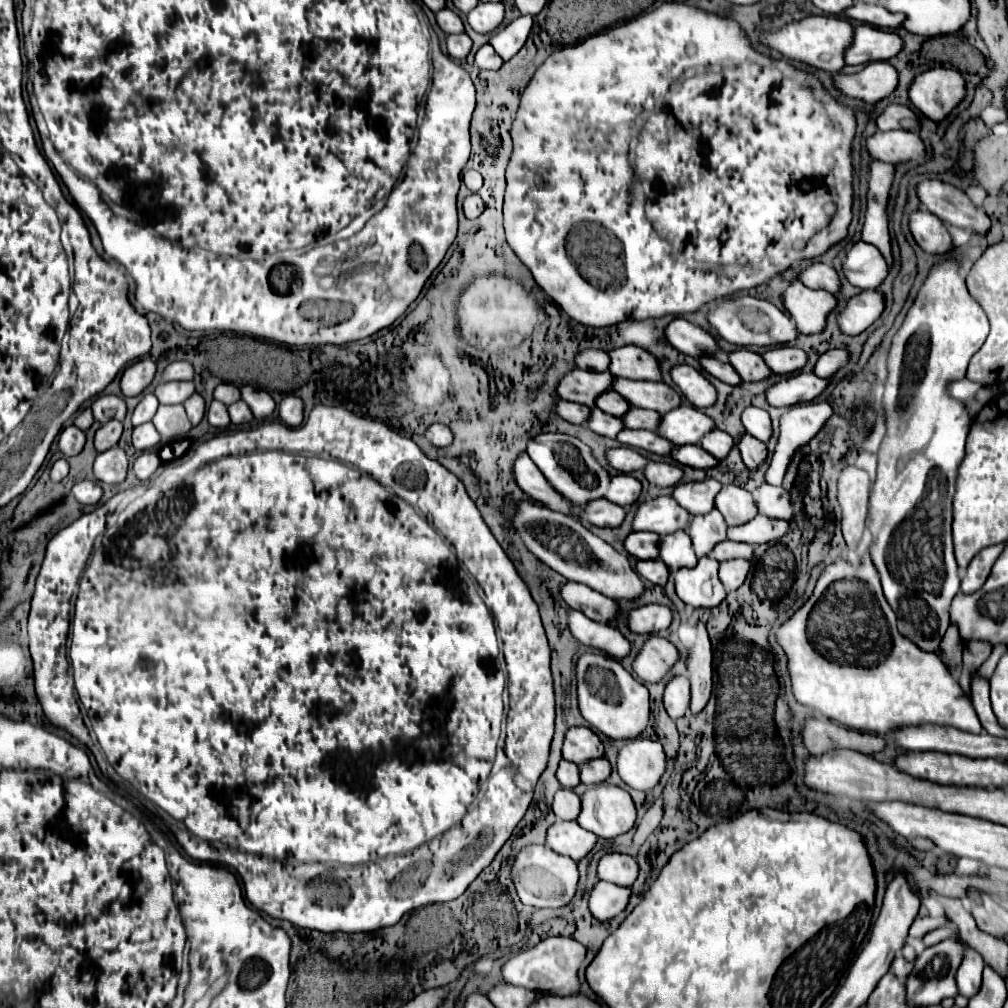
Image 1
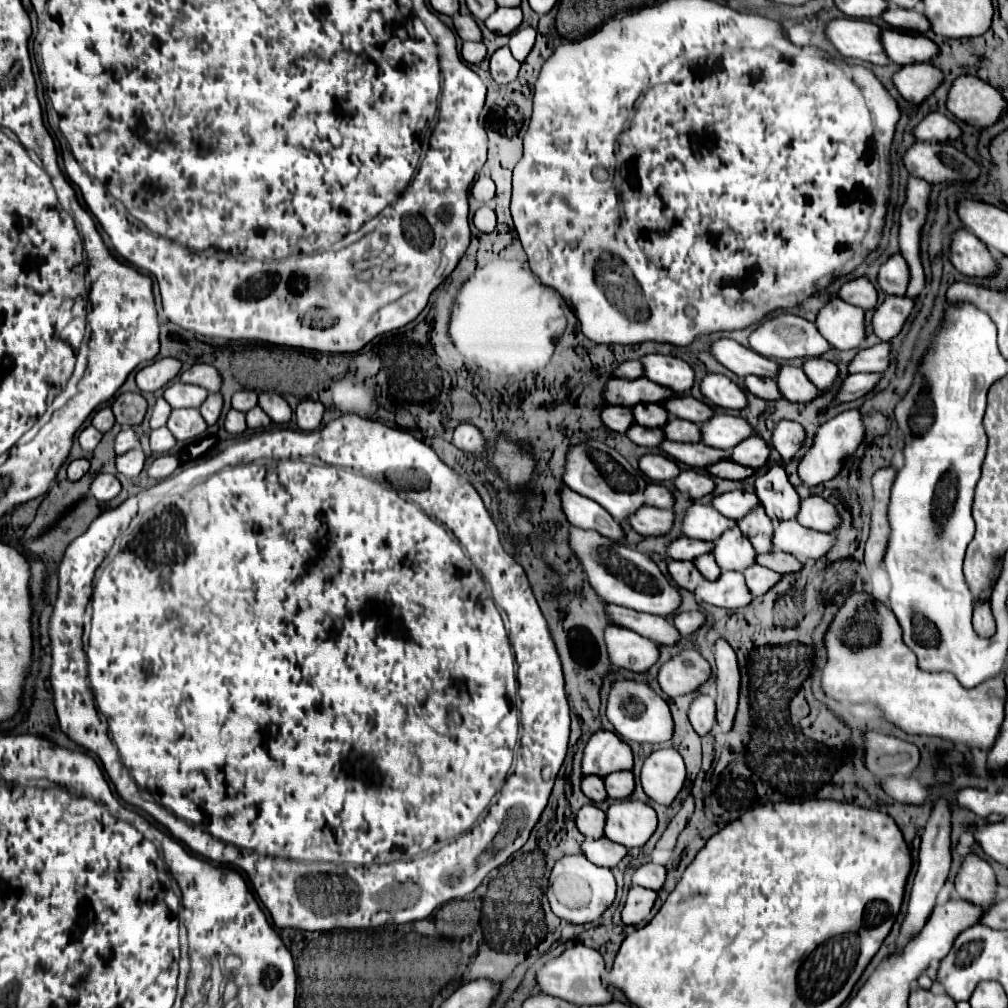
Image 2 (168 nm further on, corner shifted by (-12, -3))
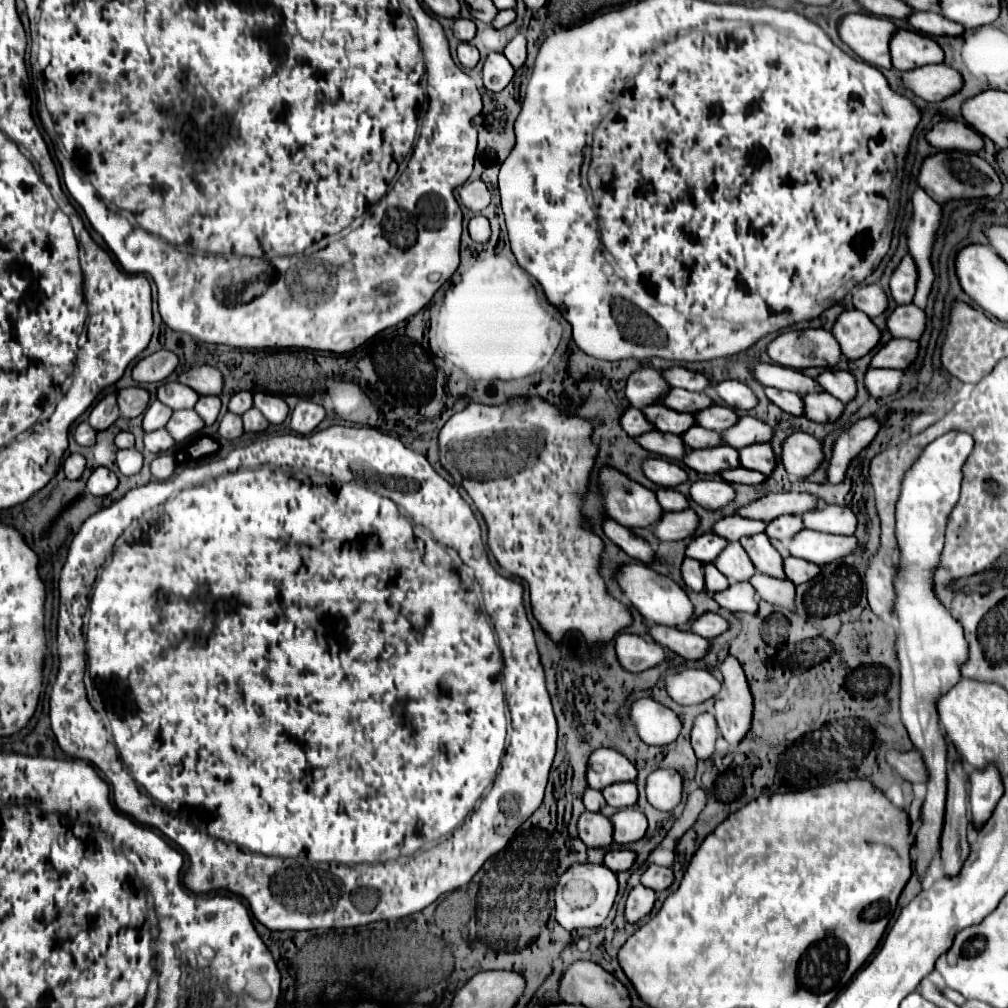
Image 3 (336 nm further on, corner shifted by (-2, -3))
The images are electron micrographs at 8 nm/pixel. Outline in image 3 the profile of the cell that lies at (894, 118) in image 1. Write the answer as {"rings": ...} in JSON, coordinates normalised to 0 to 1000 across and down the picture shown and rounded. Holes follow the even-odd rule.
{"rings":[[[950,120],[931,122],[921,132],[921,142],[935,150],[970,152],[972,148],[976,148],[976,138],[968,130],[964,130],[960,124],[950,122]]]}

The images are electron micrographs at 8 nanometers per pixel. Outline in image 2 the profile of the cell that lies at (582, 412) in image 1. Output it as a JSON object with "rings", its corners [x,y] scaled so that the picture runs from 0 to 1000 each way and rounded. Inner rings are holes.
{"rings":[[[605,402],[595,406],[595,418],[611,430],[619,430],[621,424],[625,424],[629,420],[629,416],[625,412],[625,404],[605,404]]]}

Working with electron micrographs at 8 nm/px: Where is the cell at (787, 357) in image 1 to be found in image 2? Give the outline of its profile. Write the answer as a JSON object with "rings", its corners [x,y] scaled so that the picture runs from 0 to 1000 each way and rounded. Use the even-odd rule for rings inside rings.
{"rings":[[[806,354],[806,356],[798,356],[796,358],[796,368],[800,370],[800,374],[812,384],[812,386],[821,386],[827,382],[829,372],[831,372],[831,364],[825,358],[819,358],[815,354]]]}

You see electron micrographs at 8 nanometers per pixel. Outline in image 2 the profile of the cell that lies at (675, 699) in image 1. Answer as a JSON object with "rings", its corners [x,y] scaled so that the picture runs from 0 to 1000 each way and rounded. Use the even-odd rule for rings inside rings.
{"rings":[[[692,689],[685,697],[683,713],[692,729],[700,729],[708,719],[708,693],[704,689]]]}

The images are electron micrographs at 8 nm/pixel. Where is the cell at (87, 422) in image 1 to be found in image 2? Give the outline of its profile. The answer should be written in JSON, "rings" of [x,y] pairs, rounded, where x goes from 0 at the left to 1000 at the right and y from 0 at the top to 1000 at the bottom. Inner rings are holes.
{"rings":[[[101,404],[99,408],[95,408],[95,412],[91,414],[91,422],[93,422],[97,428],[105,430],[105,428],[113,422],[113,412],[111,412],[111,406],[109,406],[109,404]]]}

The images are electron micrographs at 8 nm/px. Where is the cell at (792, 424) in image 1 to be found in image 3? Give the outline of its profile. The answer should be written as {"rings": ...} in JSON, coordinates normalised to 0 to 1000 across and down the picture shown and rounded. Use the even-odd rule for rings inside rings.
{"rings":[[[861,414],[861,416],[853,416],[849,422],[833,430],[833,434],[827,439],[827,447],[821,463],[823,479],[835,479],[845,455],[849,455],[853,447],[865,439],[871,428],[873,428],[873,418],[869,414]]]}

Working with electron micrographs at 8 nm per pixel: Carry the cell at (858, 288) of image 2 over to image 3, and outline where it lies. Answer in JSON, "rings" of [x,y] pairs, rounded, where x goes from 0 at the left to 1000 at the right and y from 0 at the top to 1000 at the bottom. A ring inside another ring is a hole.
{"rings":[[[853,283],[845,287],[847,305],[857,309],[861,314],[871,314],[881,307],[881,293],[873,283]]]}

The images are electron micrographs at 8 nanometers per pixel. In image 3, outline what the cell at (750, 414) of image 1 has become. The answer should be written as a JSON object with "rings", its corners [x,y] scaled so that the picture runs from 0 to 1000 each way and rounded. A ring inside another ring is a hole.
{"rings":[[[788,428],[778,438],[776,459],[790,475],[804,473],[817,459],[815,439],[798,428]]]}

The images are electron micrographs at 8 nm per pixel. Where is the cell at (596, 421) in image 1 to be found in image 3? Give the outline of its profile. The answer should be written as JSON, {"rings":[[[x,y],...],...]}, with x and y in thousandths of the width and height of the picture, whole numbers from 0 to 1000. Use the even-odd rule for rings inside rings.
{"rings":[[[645,428],[643,432],[635,432],[631,434],[631,438],[651,449],[651,451],[657,451],[657,453],[663,453],[663,455],[669,455],[669,457],[677,457],[677,453],[681,451],[683,443],[679,439],[679,436],[675,432],[667,432],[667,430],[657,430],[657,428]]]}

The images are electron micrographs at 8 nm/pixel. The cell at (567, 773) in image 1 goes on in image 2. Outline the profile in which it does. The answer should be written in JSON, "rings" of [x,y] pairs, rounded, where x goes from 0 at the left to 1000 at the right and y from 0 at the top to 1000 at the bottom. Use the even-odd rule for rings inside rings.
{"rings":[[[581,769],[581,771],[577,771],[577,779],[575,779],[575,781],[577,781],[579,789],[581,789],[585,795],[589,795],[589,797],[601,793],[599,777],[597,777],[597,773],[595,773],[593,769]]]}

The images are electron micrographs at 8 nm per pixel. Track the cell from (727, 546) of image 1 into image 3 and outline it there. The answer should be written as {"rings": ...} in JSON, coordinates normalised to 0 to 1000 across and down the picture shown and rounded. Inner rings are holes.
{"rings":[[[782,553],[782,555],[778,555],[778,566],[788,580],[794,580],[794,578],[800,578],[800,576],[806,576],[808,572],[812,572],[815,568],[815,563],[804,559],[804,557],[792,555],[792,553]]]}

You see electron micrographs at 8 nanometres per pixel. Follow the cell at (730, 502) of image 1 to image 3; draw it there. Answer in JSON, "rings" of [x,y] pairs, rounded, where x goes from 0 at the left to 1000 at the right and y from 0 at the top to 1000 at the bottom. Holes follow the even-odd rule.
{"rings":[[[746,531],[742,535],[736,535],[734,539],[754,568],[768,574],[782,574],[778,568],[778,555],[766,543],[760,531]]]}

